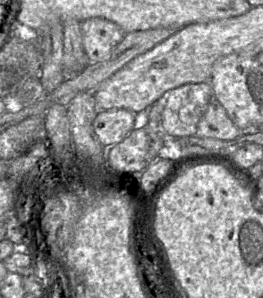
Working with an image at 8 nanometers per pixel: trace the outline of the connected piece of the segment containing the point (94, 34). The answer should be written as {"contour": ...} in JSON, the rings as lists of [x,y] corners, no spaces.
{"contour":[[[102,18],[81,22],[81,31],[83,48],[89,63],[107,59],[125,34],[117,24]]]}

